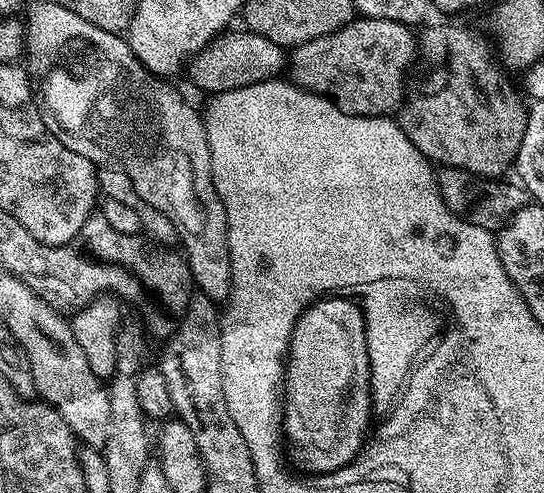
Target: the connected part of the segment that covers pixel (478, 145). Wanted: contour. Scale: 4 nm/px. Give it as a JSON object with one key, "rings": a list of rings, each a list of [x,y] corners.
{"rings":[[[427,25],[426,31],[420,34],[420,62],[426,65],[426,75],[422,78],[422,83],[418,87],[413,87],[412,93],[403,101],[400,107],[400,125],[404,133],[408,136],[408,140],[412,140],[412,144],[416,144],[416,148],[420,148],[420,152],[429,158],[431,163],[437,164],[439,167],[455,166],[461,170],[468,171],[469,174],[476,174],[479,178],[501,179],[506,169],[515,165],[518,153],[520,152],[520,140],[524,140],[524,128],[526,127],[526,116],[528,113],[527,103],[522,103],[523,95],[514,91],[514,86],[505,78],[503,67],[500,65],[499,59],[496,57],[495,47],[492,45],[489,37],[481,38],[474,30],[465,30],[462,26],[430,26]]]}

